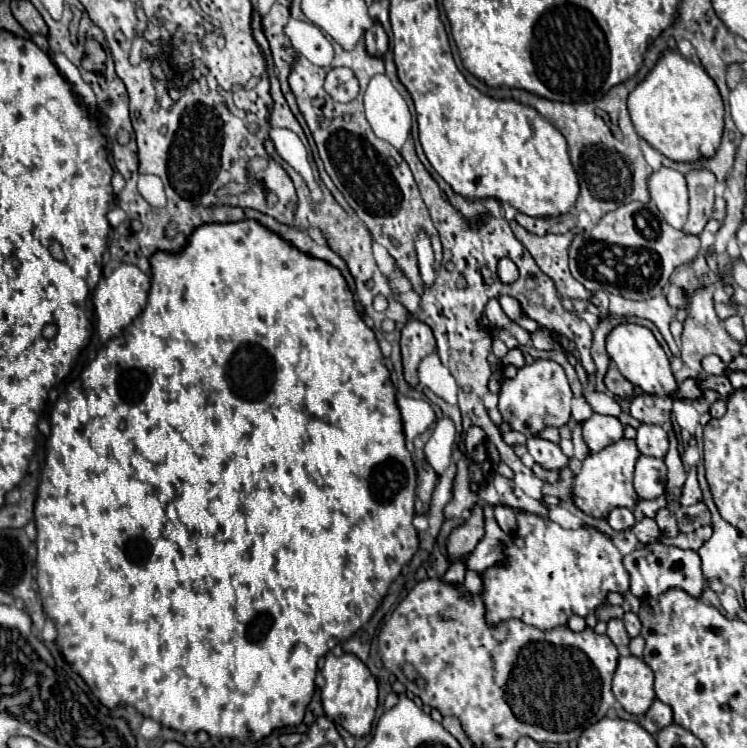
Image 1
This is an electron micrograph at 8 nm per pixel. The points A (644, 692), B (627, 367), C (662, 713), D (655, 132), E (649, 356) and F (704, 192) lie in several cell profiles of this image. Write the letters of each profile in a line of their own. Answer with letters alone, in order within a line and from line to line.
A
B E
C
D
F

